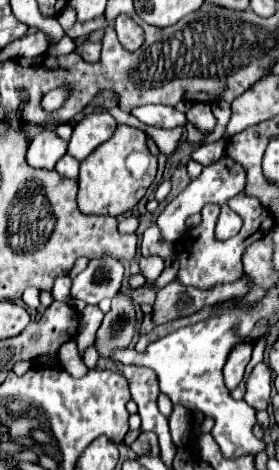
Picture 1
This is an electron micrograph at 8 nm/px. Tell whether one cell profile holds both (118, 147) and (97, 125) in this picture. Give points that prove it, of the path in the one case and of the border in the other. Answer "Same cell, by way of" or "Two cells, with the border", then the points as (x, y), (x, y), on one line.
Two cells, with the border (80, 162), (88, 157), (88, 155), (91, 155), (92, 151), (95, 151), (102, 143), (107, 143), (111, 140), (119, 124)

